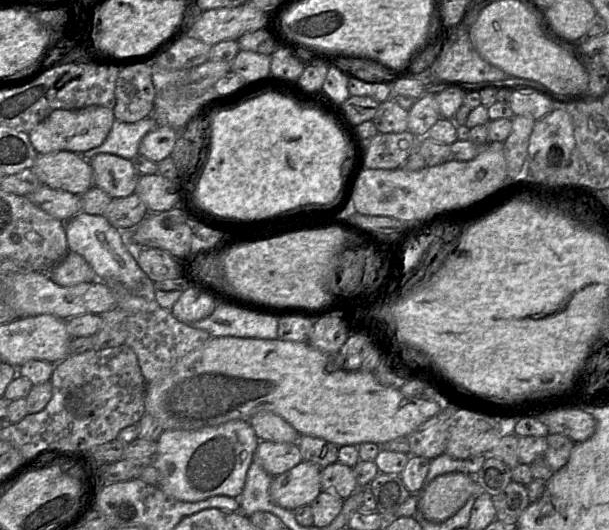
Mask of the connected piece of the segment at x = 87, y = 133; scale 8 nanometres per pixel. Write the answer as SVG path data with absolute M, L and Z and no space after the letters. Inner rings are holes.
M99 105L73 110L56 109L28 133L29 140L38 154L49 154L62 150L82 154L104 142L114 120L113 109Z

